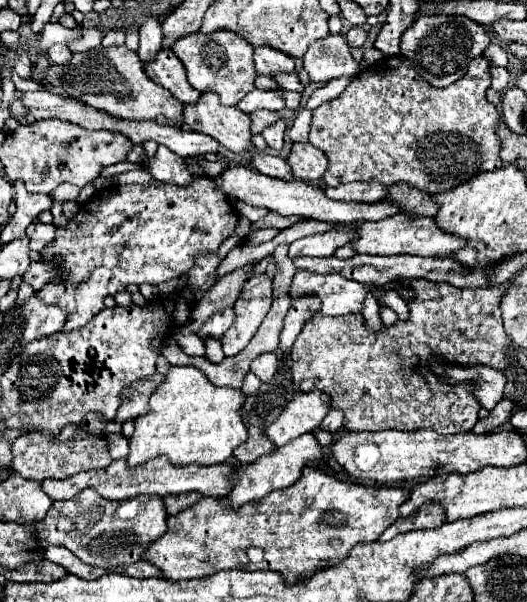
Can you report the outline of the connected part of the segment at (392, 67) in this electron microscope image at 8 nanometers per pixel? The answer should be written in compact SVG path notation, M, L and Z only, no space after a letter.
M391 56L371 64L365 72L355 76L353 82L337 98L323 102L317 110L313 110L309 142L323 150L329 160L323 176L325 186L379 180L387 186L405 182L417 186L423 192L437 194L451 190L485 170L499 170L501 142L495 134L499 112L485 100L485 92L491 84L487 70L489 62L479 56L469 64L465 78L447 88L433 88L431 84L423 82L423 78L419 78L407 58Z

